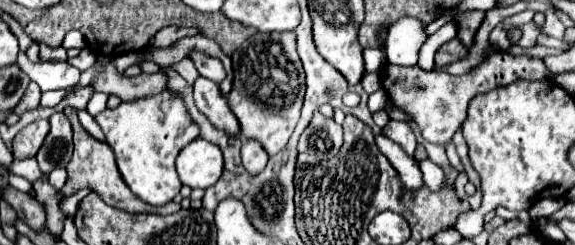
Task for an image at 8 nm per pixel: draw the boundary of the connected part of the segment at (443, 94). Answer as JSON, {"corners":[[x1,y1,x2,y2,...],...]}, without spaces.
{"corners":[[501,51,501,53,489,55,481,67,477,67,475,71,463,77,453,77,447,73,437,73,437,71,427,73,427,71,421,71,417,65,415,67,385,67,383,89,399,109,413,115,413,121,421,127,423,137,427,141,445,145,447,141,451,141,455,131,465,121,469,101,475,95,505,87,517,79,545,79,545,77,549,79,553,75,547,71,541,59,535,59,529,55,515,57]]}

